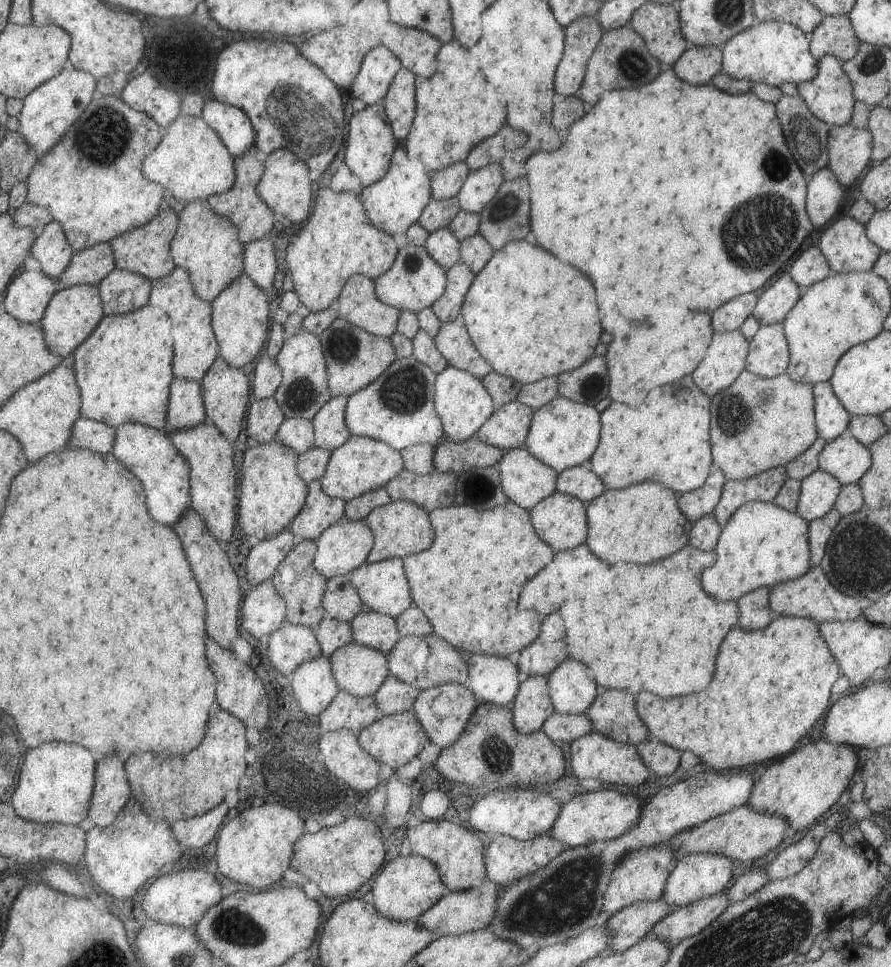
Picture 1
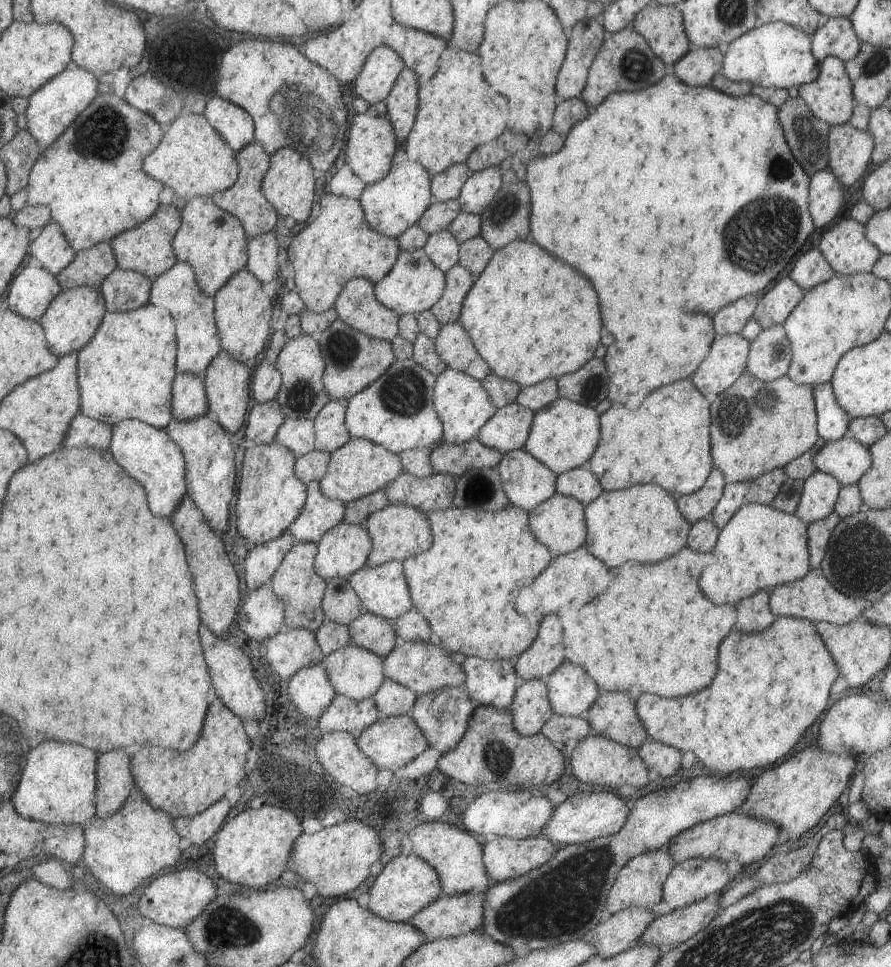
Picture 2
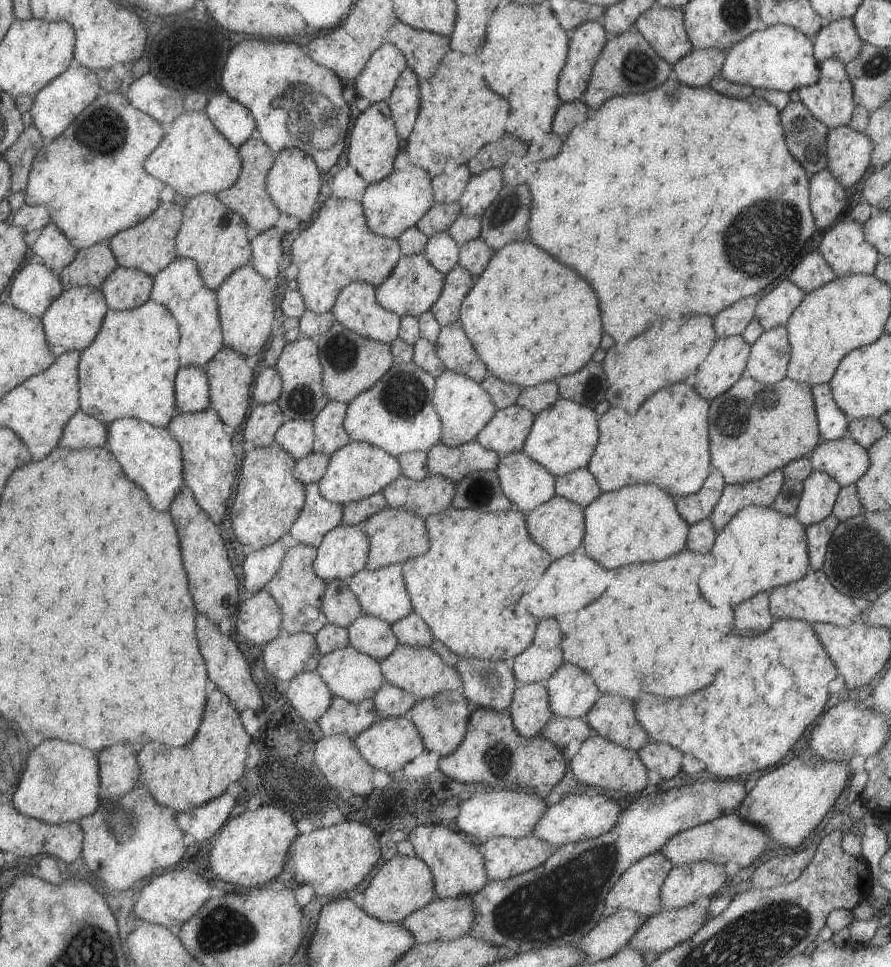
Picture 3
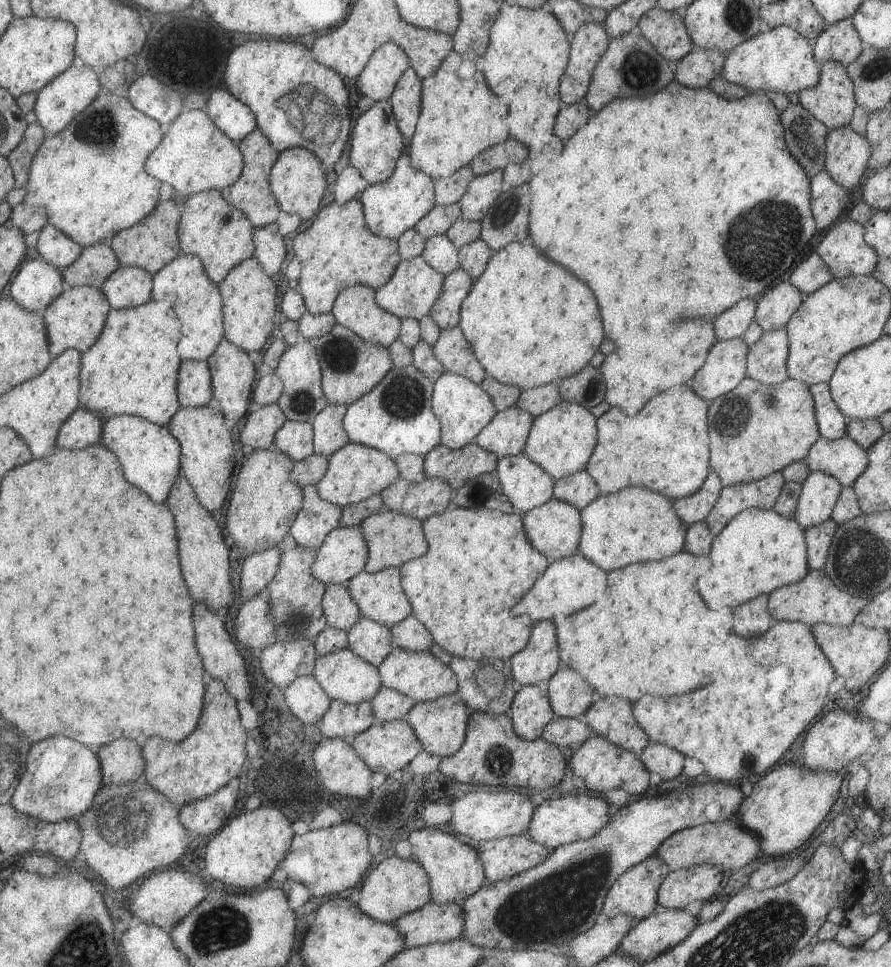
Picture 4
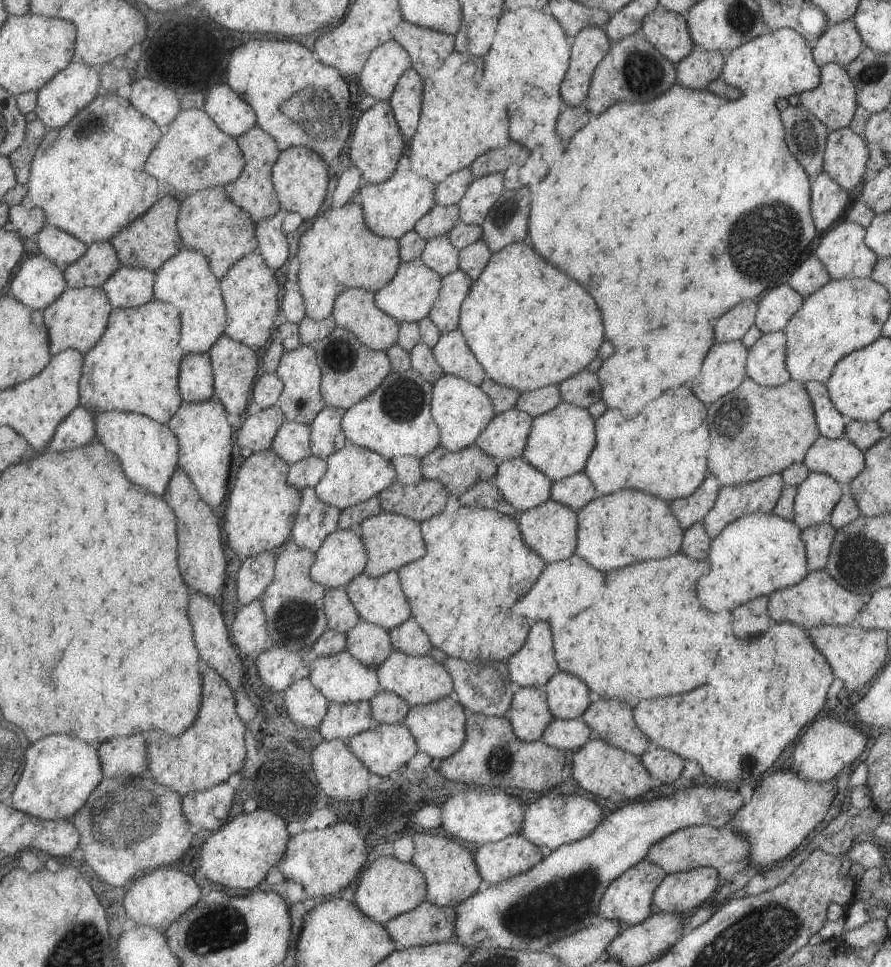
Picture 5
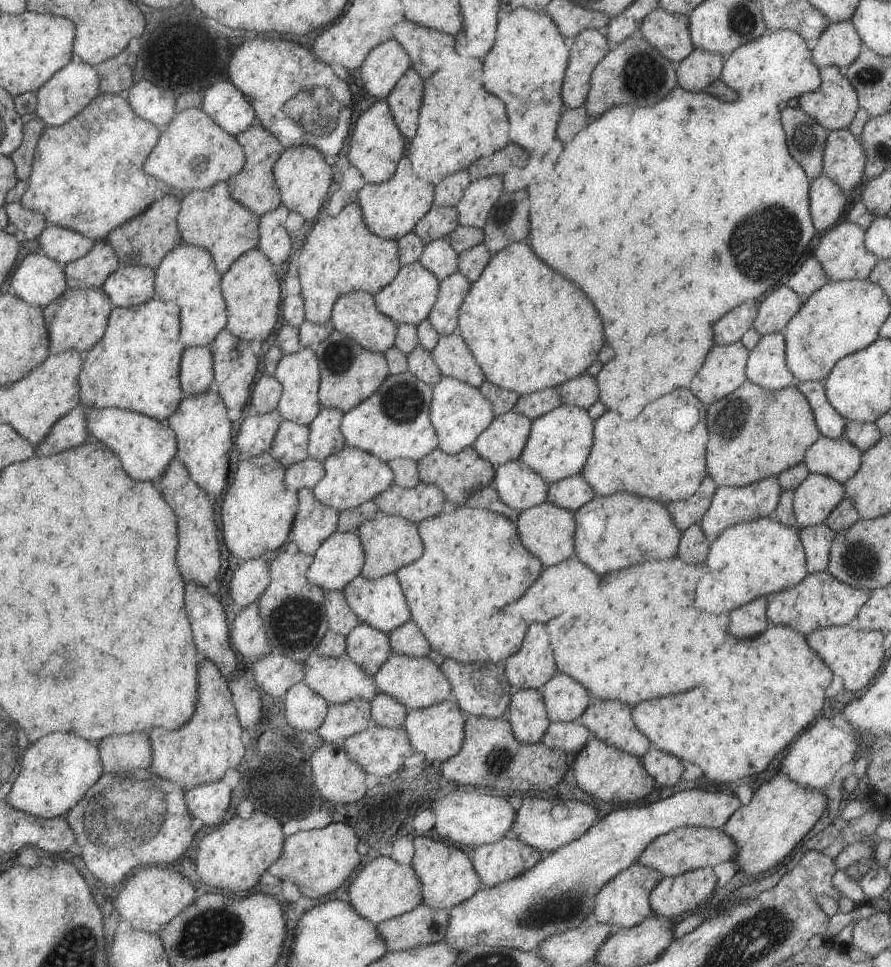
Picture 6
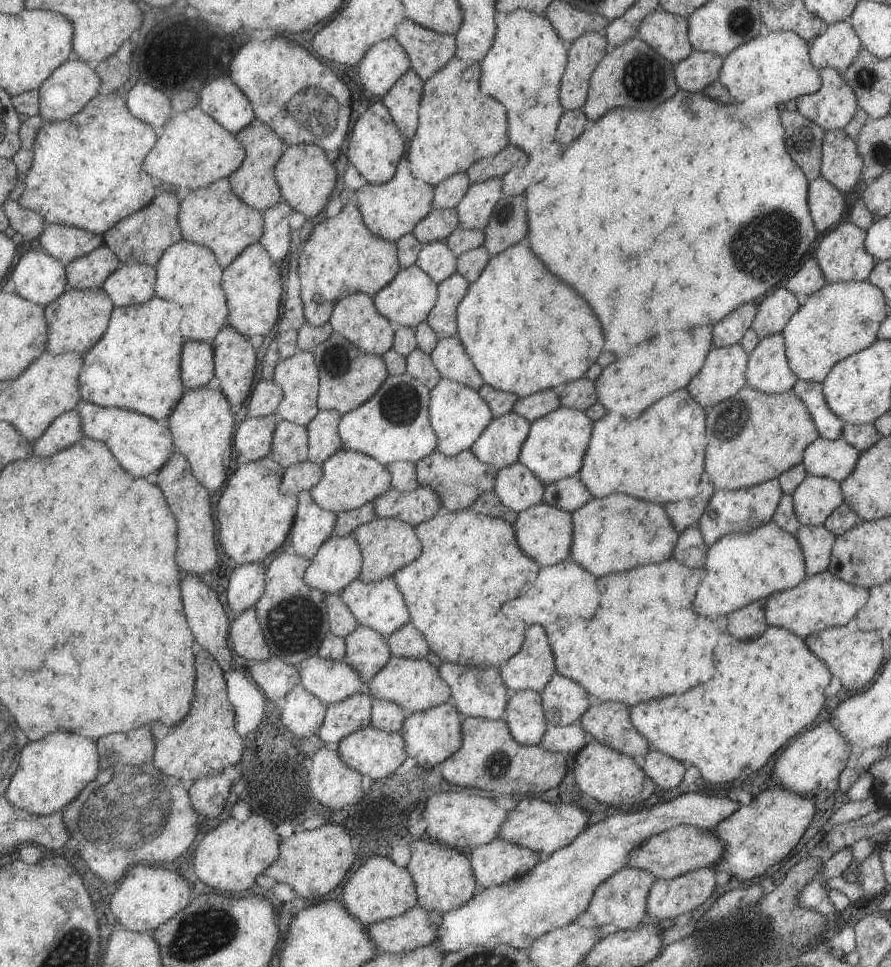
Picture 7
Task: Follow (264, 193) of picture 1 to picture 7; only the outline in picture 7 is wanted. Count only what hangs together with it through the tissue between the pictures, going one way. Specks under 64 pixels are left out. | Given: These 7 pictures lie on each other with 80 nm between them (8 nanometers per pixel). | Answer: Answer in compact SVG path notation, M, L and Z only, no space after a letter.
M301 143L288 145L288 148L284 150L283 156L275 166L275 177L280 185L281 196L292 210L313 220L322 216L327 201L331 198L331 190L335 186L339 168L339 163L327 161L322 148Z

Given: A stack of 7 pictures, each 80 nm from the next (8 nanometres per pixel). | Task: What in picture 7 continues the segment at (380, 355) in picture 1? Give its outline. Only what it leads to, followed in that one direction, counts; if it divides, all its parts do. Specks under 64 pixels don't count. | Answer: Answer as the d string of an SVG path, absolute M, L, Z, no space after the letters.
M331 333L324 341L311 348L315 366L319 373L318 410L335 409L340 415L356 409L364 403L388 377L386 366L379 355L368 355L358 351L340 334Z

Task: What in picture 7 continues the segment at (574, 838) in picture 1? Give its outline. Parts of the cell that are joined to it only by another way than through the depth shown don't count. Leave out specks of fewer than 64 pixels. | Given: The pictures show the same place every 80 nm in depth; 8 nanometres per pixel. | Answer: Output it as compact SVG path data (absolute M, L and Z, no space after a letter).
M522 796L515 808L506 812L496 838L536 853L546 852L550 855L570 843L587 826L587 814L574 804L548 803L541 801L538 796Z

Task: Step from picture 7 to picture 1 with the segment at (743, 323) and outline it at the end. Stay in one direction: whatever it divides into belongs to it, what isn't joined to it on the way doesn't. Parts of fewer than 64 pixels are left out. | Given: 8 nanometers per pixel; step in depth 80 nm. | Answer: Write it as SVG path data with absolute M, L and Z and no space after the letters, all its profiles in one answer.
M753 292L743 293L712 310L711 326L714 332L738 330L745 318L752 314L757 299L757 294Z

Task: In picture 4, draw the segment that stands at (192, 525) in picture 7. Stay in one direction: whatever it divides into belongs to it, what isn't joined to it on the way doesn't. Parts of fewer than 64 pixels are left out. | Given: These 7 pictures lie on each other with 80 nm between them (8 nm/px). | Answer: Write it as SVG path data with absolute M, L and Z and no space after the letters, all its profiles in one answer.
M183 474L172 486L166 504L176 516L182 571L193 598L223 614L223 610L235 602L235 590L231 580L229 547L225 544L223 530L217 524L217 517L200 501L192 482Z

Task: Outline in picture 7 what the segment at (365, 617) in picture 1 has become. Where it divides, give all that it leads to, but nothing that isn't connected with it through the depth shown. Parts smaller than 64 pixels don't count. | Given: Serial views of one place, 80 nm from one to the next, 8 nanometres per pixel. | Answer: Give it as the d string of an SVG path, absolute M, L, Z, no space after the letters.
M357 626L344 638L343 660L366 679L379 672L391 658L384 636L369 627Z

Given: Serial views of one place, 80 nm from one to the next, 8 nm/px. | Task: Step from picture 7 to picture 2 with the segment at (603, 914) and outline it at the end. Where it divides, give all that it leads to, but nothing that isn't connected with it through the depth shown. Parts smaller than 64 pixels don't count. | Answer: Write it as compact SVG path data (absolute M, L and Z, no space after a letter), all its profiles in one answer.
M665 848L656 851L645 851L631 857L623 868L619 869L615 882L611 885L606 896L605 910L613 914L628 906L641 907L651 910L652 906L662 900L662 884L669 871L673 868L674 860Z

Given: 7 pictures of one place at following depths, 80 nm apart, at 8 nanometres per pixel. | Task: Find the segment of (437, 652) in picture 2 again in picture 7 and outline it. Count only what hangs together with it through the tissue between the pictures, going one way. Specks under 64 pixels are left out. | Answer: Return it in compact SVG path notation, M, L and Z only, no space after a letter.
M391 656L385 666L377 674L368 678L367 681L371 698L385 699L395 703L409 714L447 703L447 698L450 695L449 687L441 680L438 670L425 658L406 659Z

